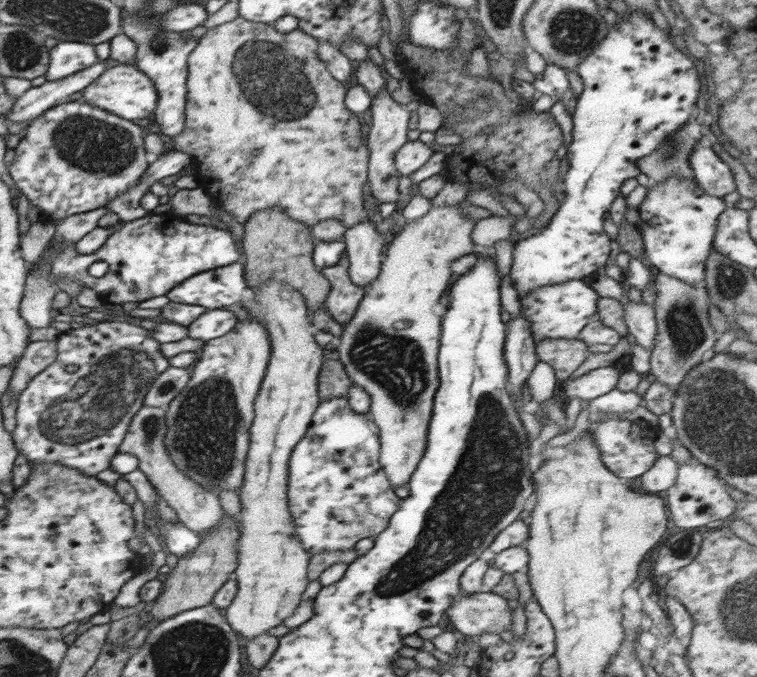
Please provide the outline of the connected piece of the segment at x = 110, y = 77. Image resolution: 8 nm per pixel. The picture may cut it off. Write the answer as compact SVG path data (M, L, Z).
M121 63L110 69L106 69L90 86L82 90L81 102L118 114L119 117L129 121L142 120L155 112L158 104L158 91L154 81L132 65Z

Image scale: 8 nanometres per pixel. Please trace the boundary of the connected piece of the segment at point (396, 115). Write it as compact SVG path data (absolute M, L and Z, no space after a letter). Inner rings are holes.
M385 84L384 89L382 89L371 101L370 114L372 114L372 123L370 124L370 132L366 140L367 147L369 148L369 171L367 180L370 185L370 192L380 203L398 202L402 204L405 198L400 195L398 190L398 178L400 174L395 165L395 154L405 142L408 142L406 134L408 134L411 128L410 111L407 110L406 105L401 105L392 98Z

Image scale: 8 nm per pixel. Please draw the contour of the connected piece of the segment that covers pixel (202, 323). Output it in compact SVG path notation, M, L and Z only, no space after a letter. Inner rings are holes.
M208 310L200 318L196 318L190 328L190 338L198 340L212 340L218 336L228 334L236 326L236 316L230 310Z

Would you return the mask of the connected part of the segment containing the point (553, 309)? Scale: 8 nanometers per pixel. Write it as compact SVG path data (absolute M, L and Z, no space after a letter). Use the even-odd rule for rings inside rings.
M568 280L560 284L541 286L520 298L522 313L529 322L533 339L575 339L588 322L597 318L599 294L583 280Z

